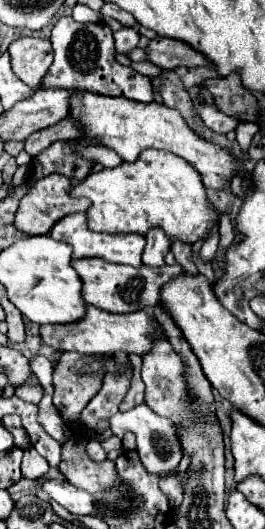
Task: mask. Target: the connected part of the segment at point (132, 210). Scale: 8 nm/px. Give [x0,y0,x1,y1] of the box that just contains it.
[72,150,214,244]

